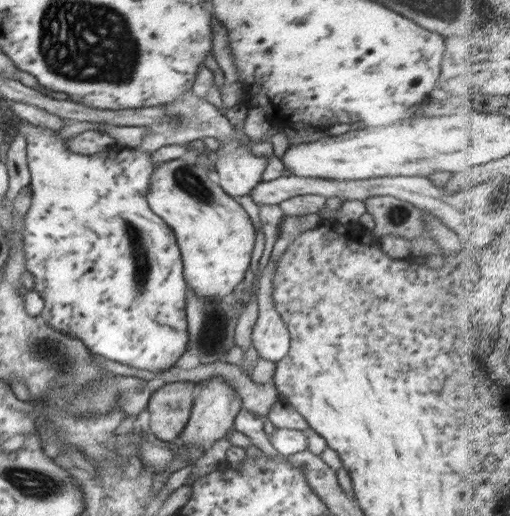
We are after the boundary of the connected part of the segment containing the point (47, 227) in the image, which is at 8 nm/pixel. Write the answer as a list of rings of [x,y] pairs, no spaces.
[[[25,120],[18,124],[18,132],[26,137],[27,165],[31,172],[31,183],[29,185],[32,188],[32,204],[24,216],[23,237],[25,241],[23,247],[25,248],[25,263],[28,272],[32,274],[35,280],[36,285],[33,290],[39,292],[40,296],[45,300],[40,315],[46,322],[46,326],[58,329],[69,337],[80,340],[93,355],[104,356],[104,358],[112,360],[112,362],[120,362],[120,364],[126,364],[126,366],[132,366],[132,368],[150,370],[157,374],[168,370],[186,352],[188,342],[190,342],[185,309],[188,284],[183,275],[181,252],[174,231],[166,224],[165,220],[154,214],[147,202],[150,175],[157,166],[151,162],[152,153],[140,151],[138,148],[126,148],[120,150],[117,155],[114,150],[108,149],[90,156],[76,154],[67,147],[67,139],[60,138],[54,129],[40,128],[27,123]]]

